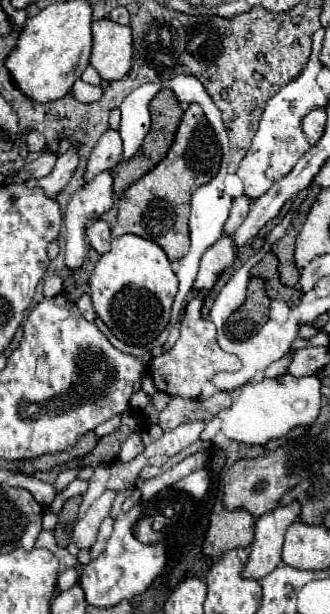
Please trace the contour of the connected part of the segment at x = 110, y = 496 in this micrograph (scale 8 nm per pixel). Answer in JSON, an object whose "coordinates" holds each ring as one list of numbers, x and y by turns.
{"coordinates":[[105,491,105,493,87,509,85,517,75,523,73,541,77,543,79,549,89,549,89,547,95,543,101,521,103,521,105,517,109,517,113,499,115,499,115,491]]}

